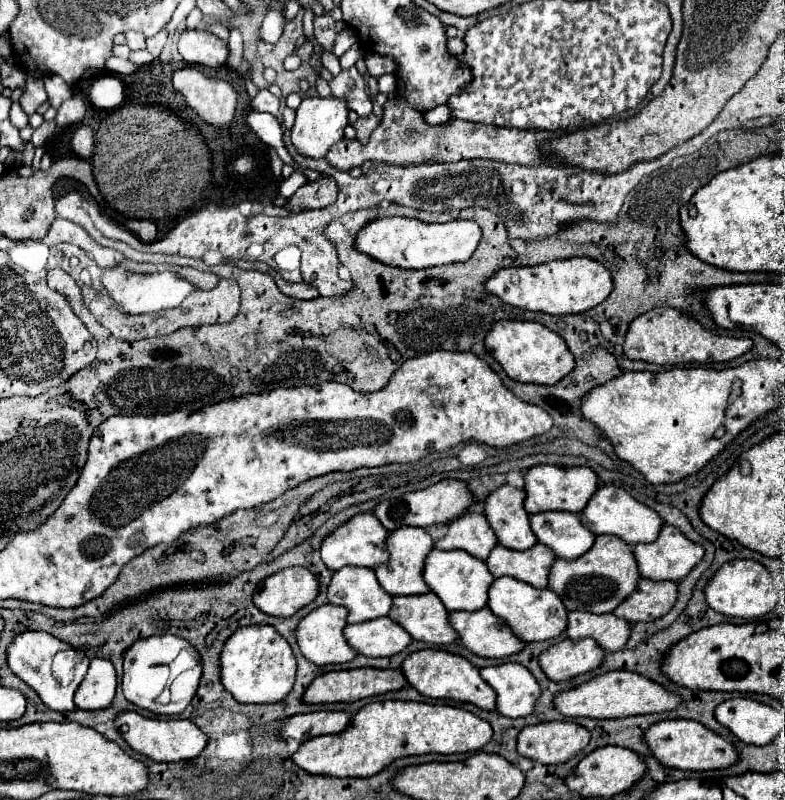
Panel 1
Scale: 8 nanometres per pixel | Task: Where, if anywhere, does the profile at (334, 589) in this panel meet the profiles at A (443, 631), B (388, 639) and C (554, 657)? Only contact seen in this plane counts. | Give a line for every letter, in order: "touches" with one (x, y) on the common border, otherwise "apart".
A: touches (391, 607)
B: touches (367, 620)
C: apart

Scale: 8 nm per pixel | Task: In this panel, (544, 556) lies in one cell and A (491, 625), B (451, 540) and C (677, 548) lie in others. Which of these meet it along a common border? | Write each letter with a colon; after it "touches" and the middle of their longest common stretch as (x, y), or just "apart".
A: apart
B: touches (490, 551)
C: apart

